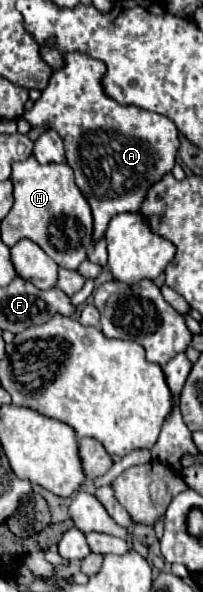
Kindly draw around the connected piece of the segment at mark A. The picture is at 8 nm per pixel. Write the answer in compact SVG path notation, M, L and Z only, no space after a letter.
M68 53L64 69L52 73L48 87L24 119L32 125L28 137L36 141L40 133L54 129L66 147L66 163L76 175L76 185L92 207L94 239L100 239L110 219L124 211L138 211L148 197L148 189L168 175L176 165L180 131L168 117L136 109L136 105L116 105L100 85L104 63L86 53Z

